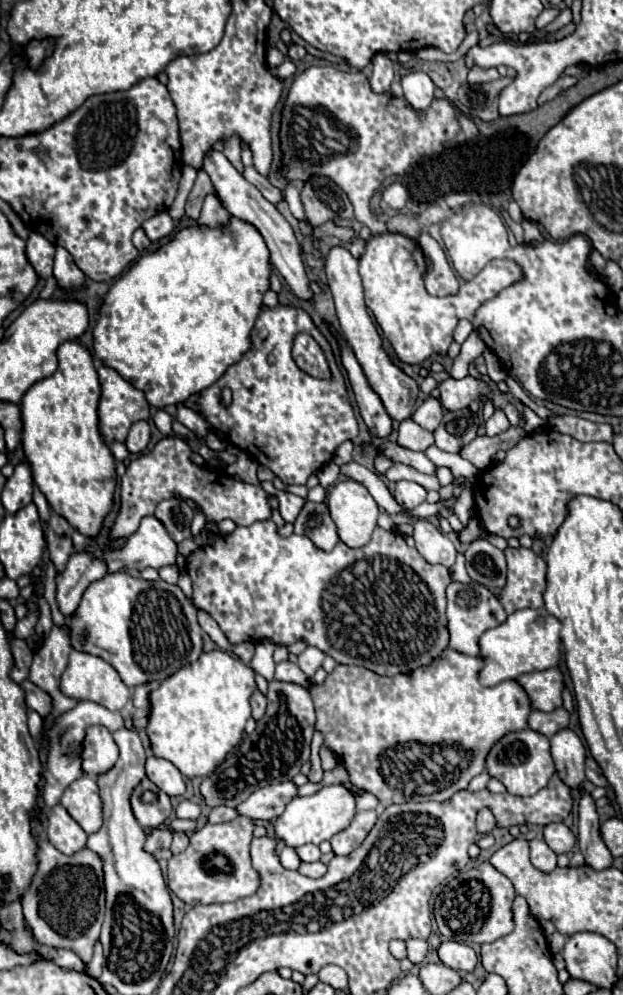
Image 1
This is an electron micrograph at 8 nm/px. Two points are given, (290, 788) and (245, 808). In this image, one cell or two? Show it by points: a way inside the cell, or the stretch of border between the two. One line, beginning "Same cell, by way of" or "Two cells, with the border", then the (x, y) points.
Same cell, by way of (270, 797)

